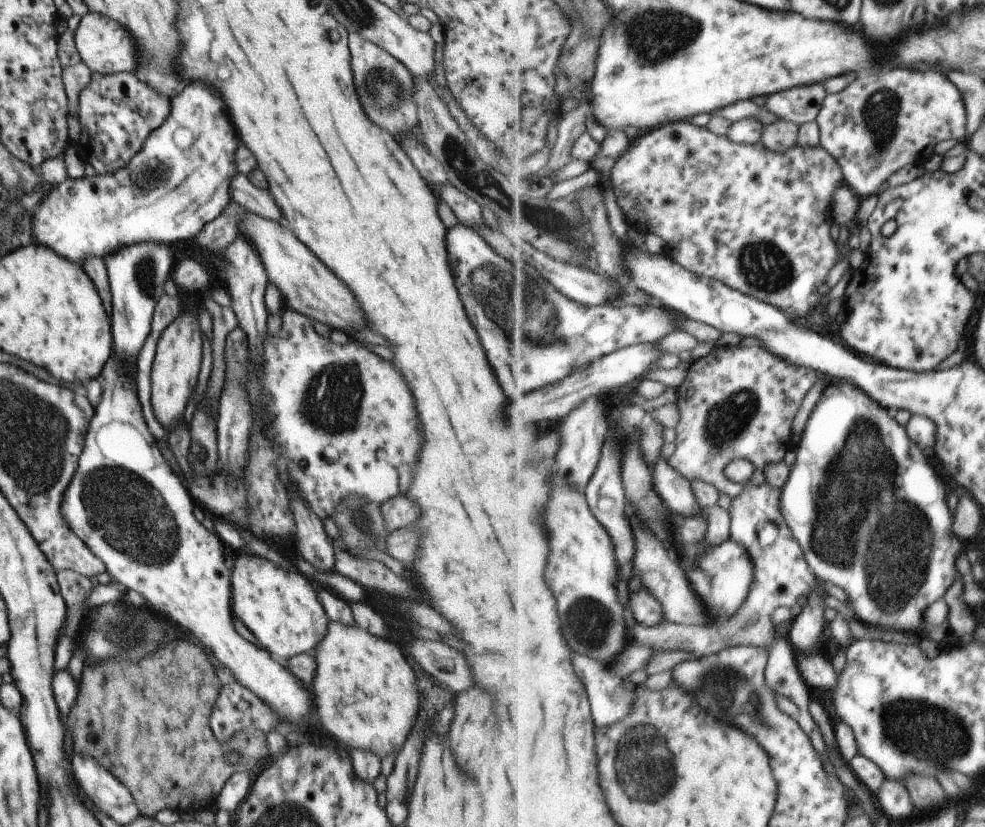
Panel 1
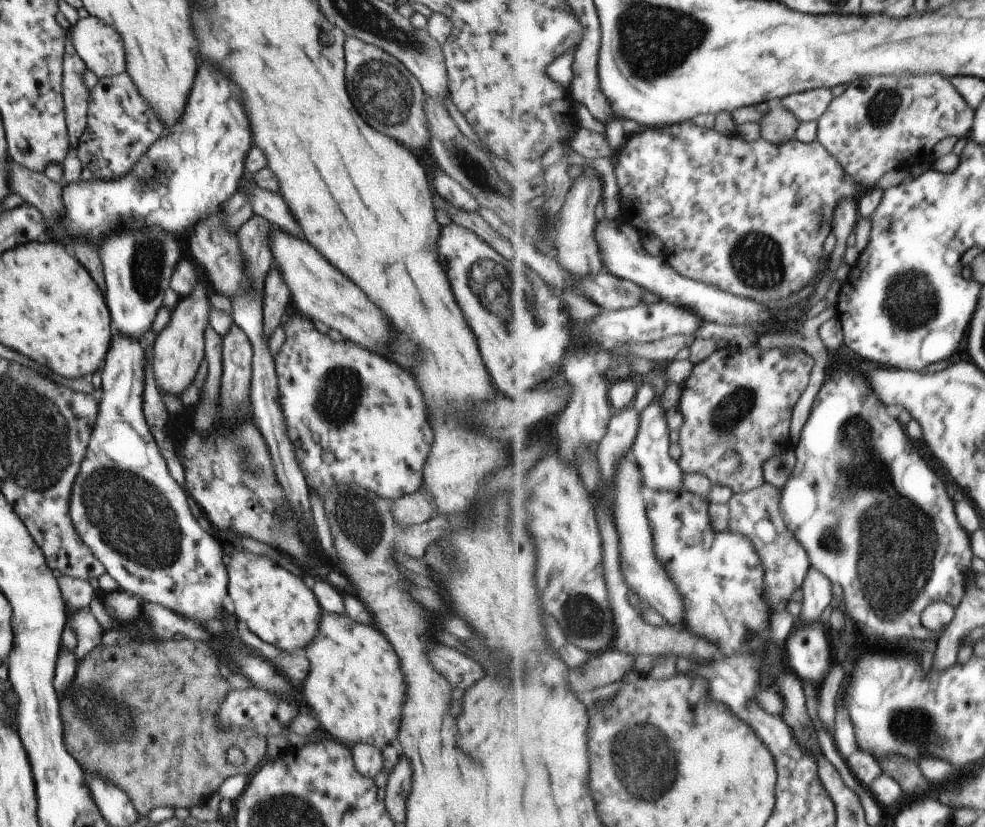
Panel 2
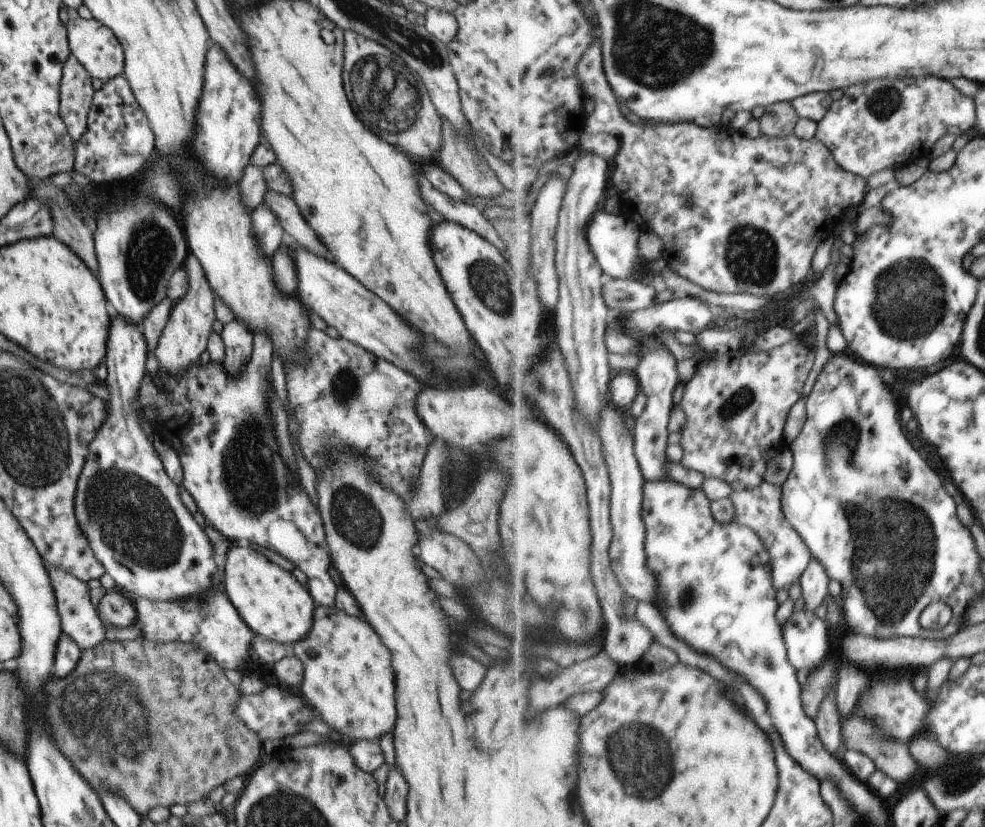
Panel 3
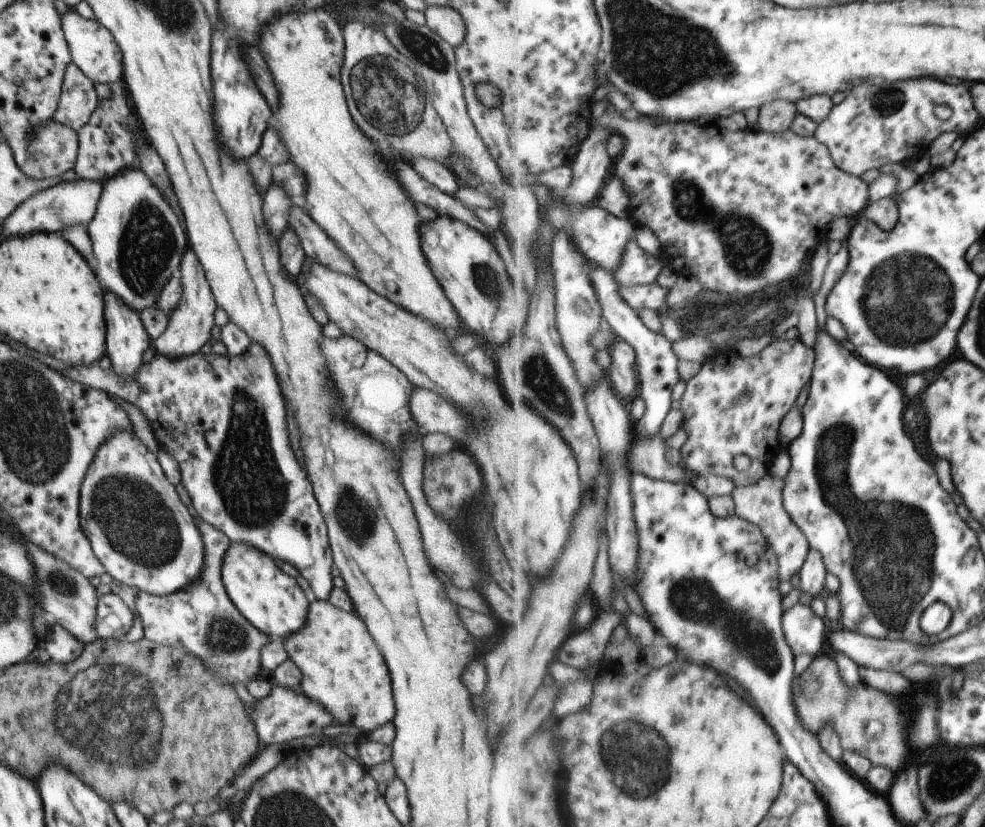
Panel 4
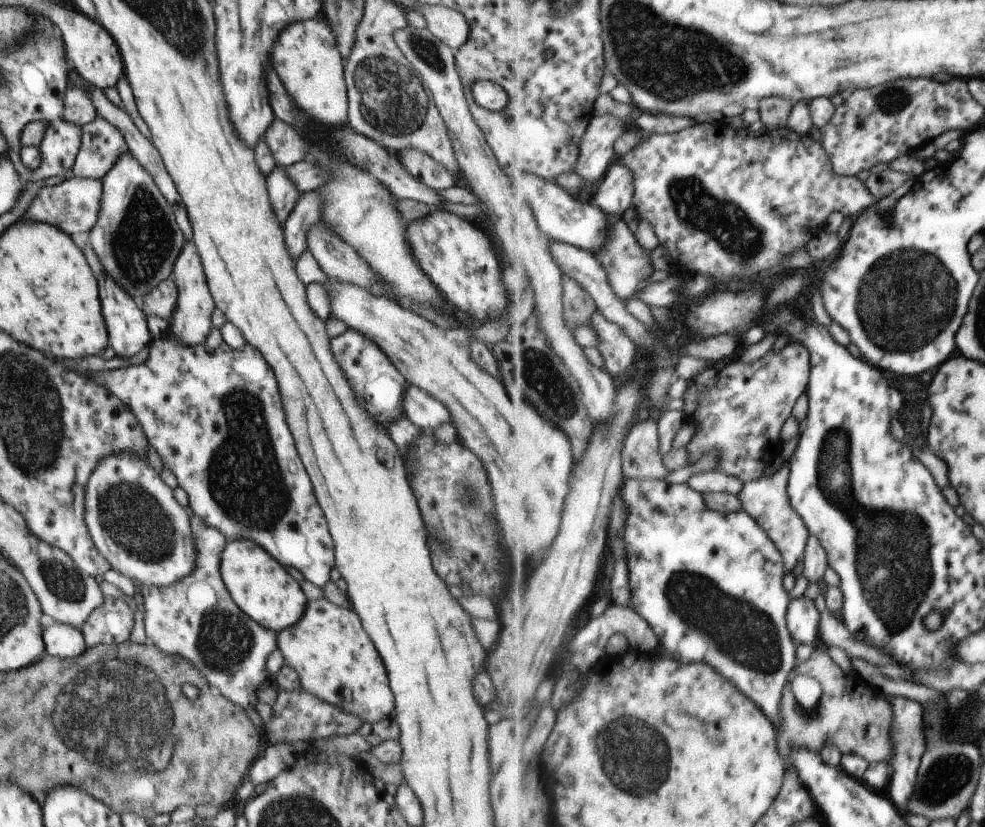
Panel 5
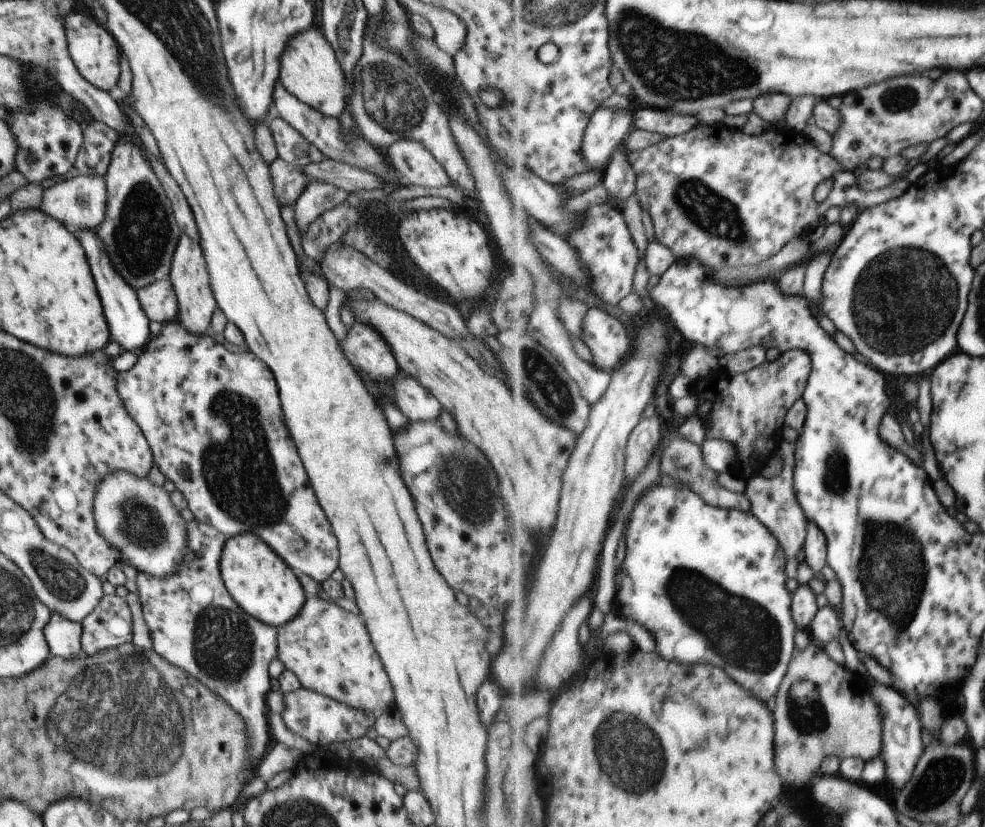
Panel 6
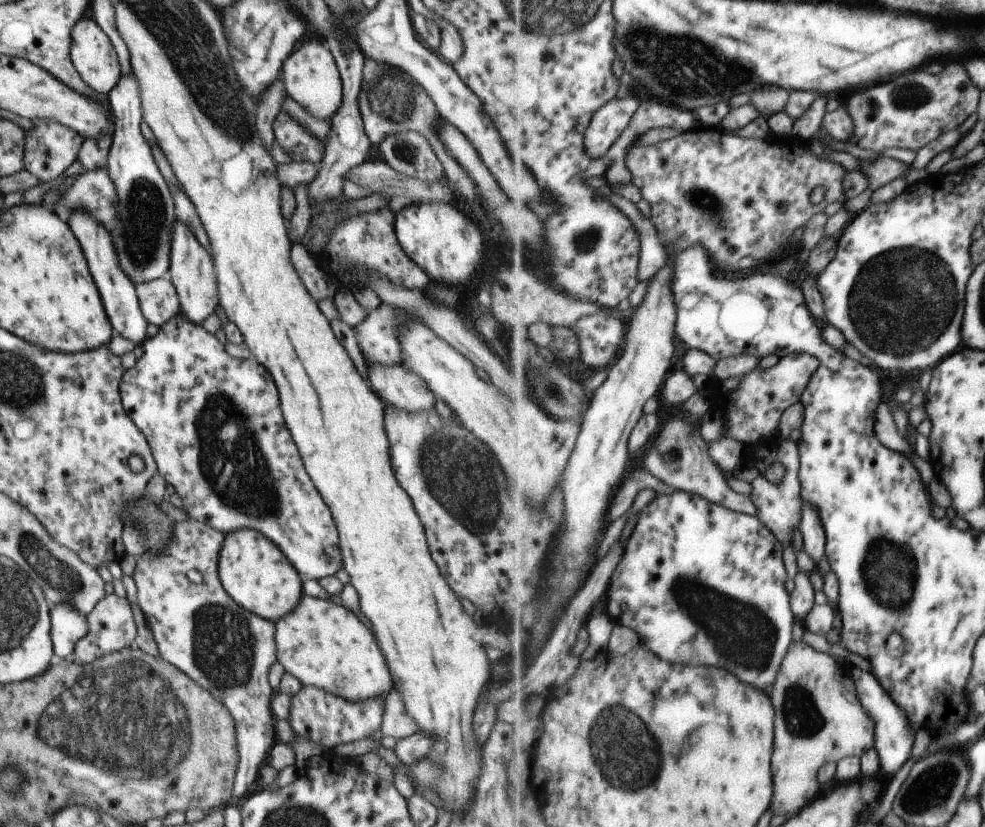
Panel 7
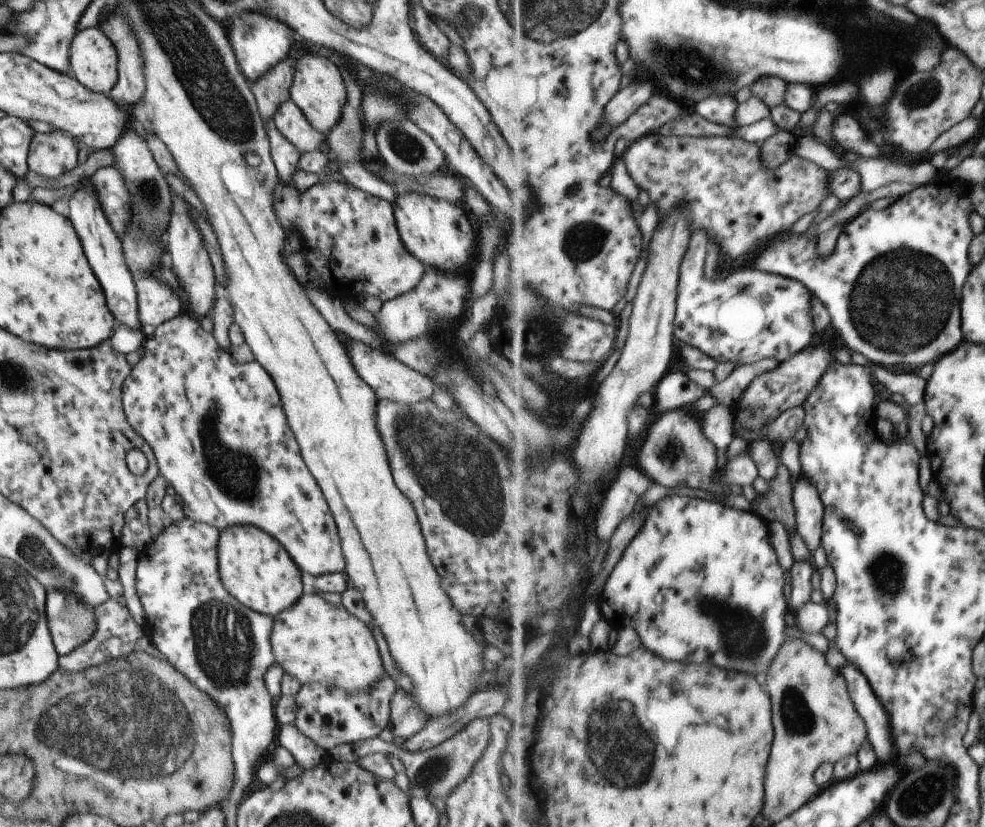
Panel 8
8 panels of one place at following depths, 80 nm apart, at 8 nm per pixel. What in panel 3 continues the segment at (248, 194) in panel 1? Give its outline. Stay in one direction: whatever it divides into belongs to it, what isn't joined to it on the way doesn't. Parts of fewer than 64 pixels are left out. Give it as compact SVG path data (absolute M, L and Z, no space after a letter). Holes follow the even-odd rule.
M273 192L265 194L265 204L273 210L273 214L277 216L279 224L283 226L285 234L303 250L309 250L313 254L319 254L319 250L323 248L323 244L319 242L319 238L315 236L315 232L309 230L307 222L301 218L295 202L287 196L279 196Z

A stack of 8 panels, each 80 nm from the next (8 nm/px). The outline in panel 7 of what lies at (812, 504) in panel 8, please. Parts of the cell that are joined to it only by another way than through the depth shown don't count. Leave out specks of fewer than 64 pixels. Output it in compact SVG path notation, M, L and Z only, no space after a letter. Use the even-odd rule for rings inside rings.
M811 502L803 503L800 533L803 538L803 549L817 565L819 560L826 556L827 538L825 528L819 518L819 510L811 506Z

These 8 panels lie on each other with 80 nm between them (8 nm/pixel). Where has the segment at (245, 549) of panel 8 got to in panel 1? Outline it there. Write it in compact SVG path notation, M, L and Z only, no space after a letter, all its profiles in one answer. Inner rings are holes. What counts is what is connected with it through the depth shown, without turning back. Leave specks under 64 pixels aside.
M243 552L230 572L232 617L238 619L259 647L284 663L293 656L311 653L327 634L328 619L318 600L317 585L297 571L285 570L265 558Z

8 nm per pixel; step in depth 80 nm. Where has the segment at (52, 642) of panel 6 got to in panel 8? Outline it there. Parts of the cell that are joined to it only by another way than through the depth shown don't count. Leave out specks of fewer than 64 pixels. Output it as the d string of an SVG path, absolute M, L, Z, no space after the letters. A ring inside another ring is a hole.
M46 590L46 625L57 656L65 656L93 636L96 629L94 608L73 593Z

